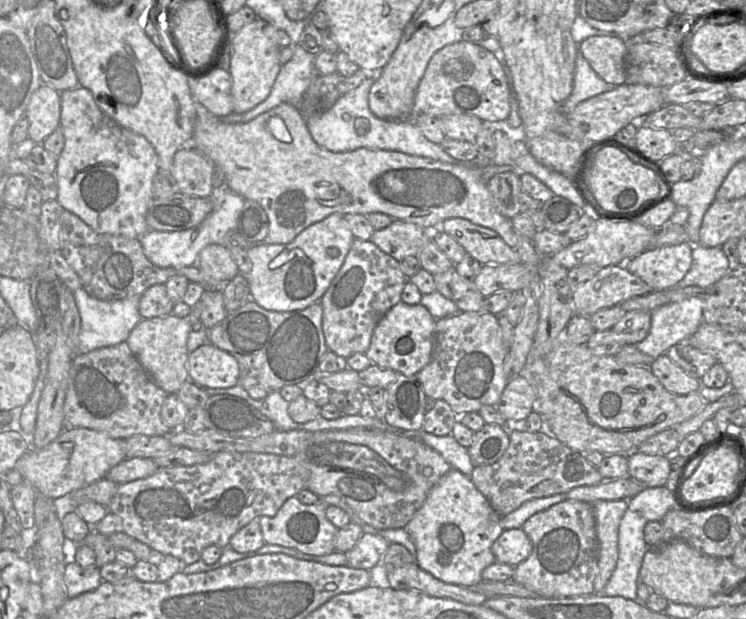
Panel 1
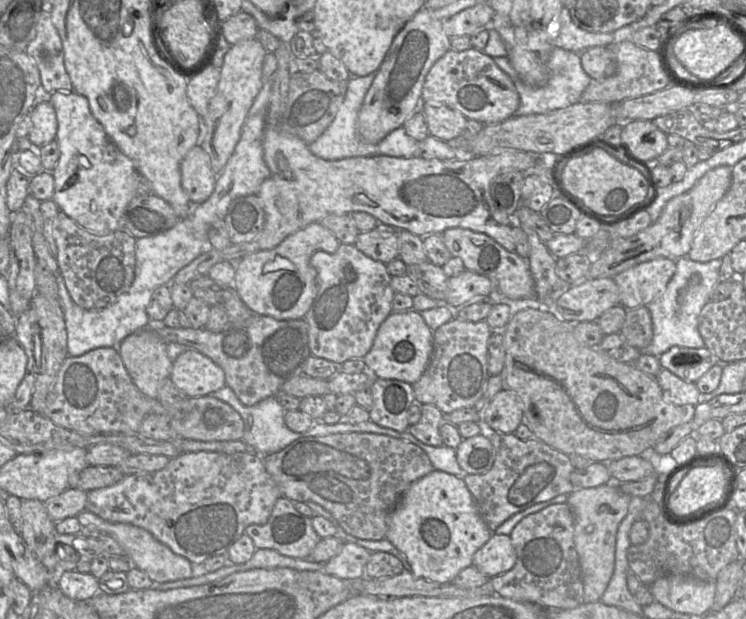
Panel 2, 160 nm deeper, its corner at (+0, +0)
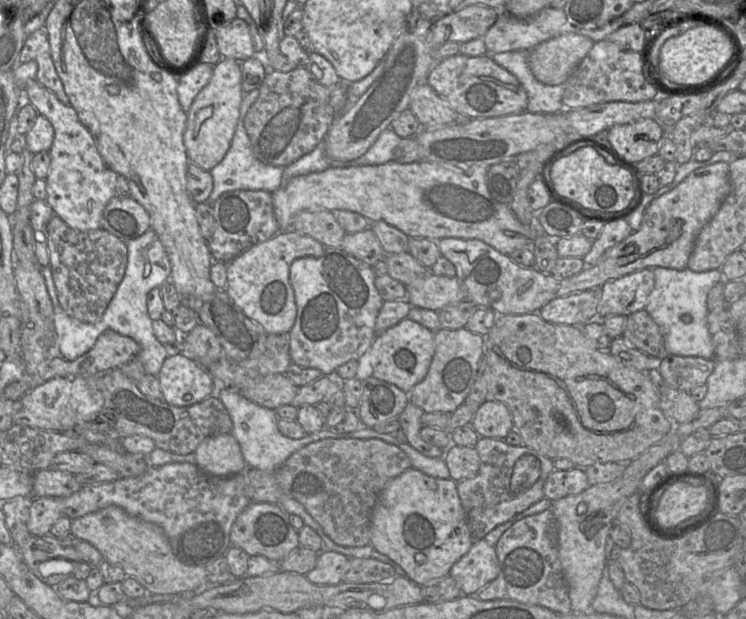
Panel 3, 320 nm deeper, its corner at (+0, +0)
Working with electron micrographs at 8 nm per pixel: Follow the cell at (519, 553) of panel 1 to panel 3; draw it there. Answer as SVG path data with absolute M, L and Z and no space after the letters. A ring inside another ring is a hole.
M484 539L474 541L469 551L450 569L462 595L476 595L498 576L500 564L494 546Z

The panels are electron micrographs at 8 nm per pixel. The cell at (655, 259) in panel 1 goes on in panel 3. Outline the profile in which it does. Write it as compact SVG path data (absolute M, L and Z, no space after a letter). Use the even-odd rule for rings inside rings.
M646 268L606 282L600 288L597 317L628 317L645 309L654 289L653 269Z

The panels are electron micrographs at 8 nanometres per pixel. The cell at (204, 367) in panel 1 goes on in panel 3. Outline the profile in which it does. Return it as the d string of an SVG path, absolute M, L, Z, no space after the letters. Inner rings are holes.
M180 351L165 358L157 377L164 401L174 406L196 404L218 390L209 371Z

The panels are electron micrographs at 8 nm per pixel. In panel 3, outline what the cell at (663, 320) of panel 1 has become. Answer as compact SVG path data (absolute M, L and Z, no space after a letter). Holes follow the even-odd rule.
M662 267L653 269L655 285L651 292L645 311L658 325L664 339L665 355L700 357L714 359L714 345L707 327L707 297L711 288L724 279L720 269L694 272ZM691 315L691 322L684 324L680 317Z

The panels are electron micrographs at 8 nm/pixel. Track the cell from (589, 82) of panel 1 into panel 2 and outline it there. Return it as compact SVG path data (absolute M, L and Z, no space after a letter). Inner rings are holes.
M553 47L551 50L547 60L548 81L539 87L525 84L508 57L494 57L493 59L496 65L511 78L517 89L520 103L516 115L542 114L575 104L579 102L582 93L592 80L582 67L580 54L559 47Z

